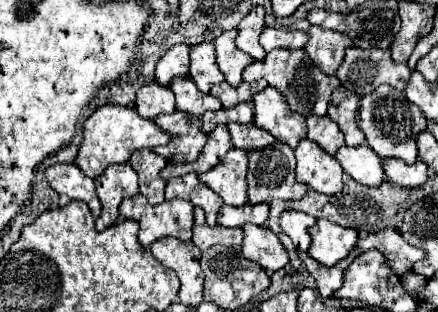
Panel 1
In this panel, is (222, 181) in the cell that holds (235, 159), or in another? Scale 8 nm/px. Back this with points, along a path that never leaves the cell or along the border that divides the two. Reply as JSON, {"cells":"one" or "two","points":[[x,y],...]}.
{"cells":"one","points":[[229,172]]}

